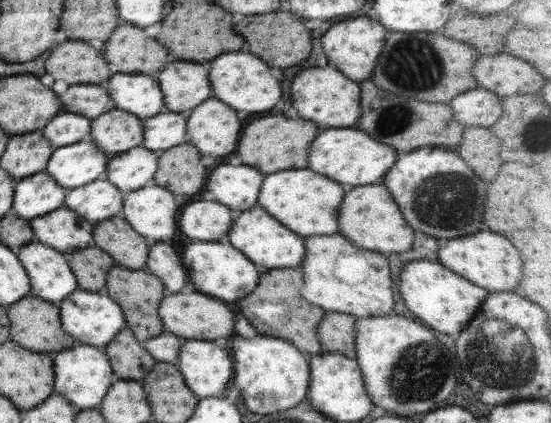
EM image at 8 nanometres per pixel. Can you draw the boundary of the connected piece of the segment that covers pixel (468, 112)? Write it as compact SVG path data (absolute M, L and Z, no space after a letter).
M483 88L464 91L449 101L453 119L464 127L489 127L501 115L499 97Z

